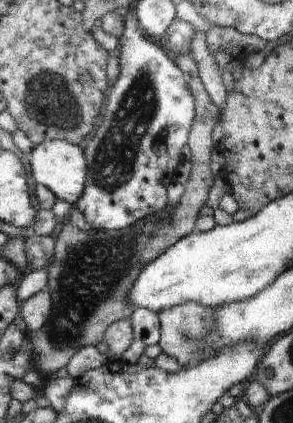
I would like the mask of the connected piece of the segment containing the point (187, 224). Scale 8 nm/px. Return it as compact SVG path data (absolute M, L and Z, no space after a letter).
M190 53L175 57L178 67L189 76L190 87L197 98L197 115L190 127L191 174L185 183L180 201L171 209L171 214L161 220L136 223L122 230L81 231L68 220L61 223L55 233L54 261L48 266L47 290L55 305L54 314L37 332L30 333L26 343L34 348L38 359L38 371L43 378L68 365L81 347L96 346L105 341L105 331L117 320L129 319L136 307L130 303L130 289L138 279L140 271L168 250L181 238L195 231L198 213L208 199L212 187L210 171L210 133L219 122L221 109L214 105L202 83L197 60Z

